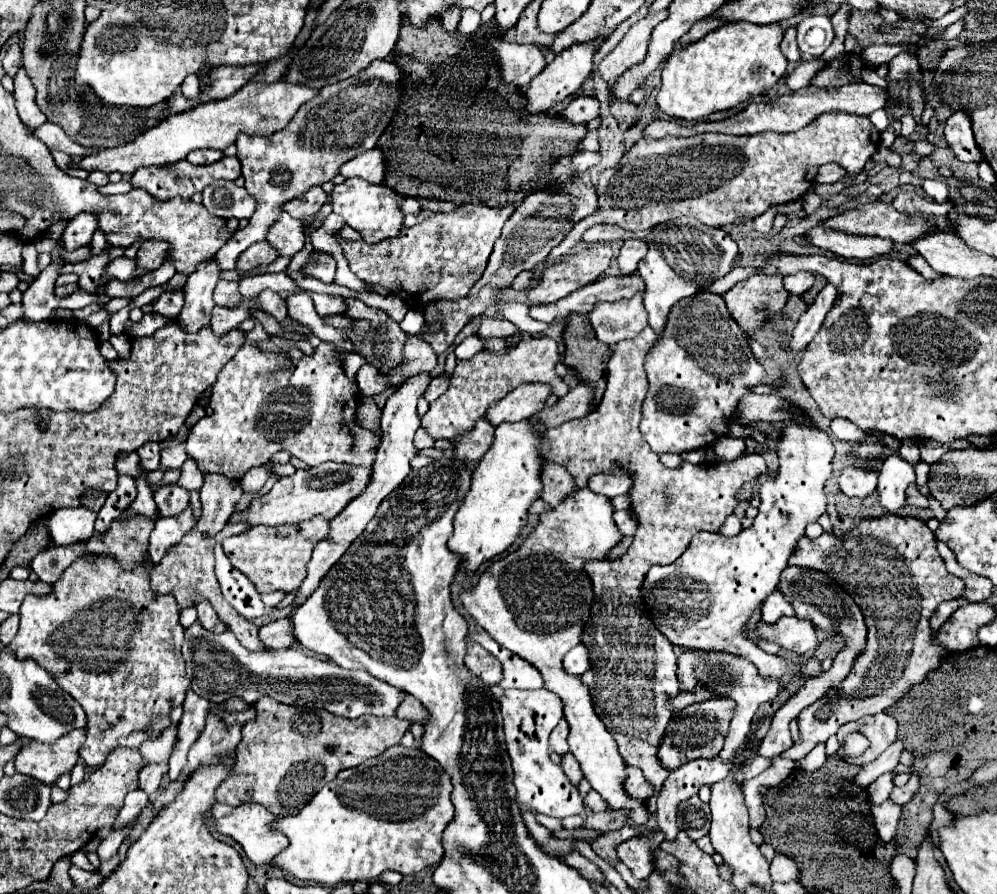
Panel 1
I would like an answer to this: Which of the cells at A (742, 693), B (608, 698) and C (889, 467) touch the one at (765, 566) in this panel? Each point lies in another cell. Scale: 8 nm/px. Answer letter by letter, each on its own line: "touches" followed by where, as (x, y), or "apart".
A: touches (735, 655)
B: touches (645, 578)
C: apart

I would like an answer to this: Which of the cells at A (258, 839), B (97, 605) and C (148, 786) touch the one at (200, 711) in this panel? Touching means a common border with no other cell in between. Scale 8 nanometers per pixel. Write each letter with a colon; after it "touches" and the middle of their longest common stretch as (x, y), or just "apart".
A: apart
B: touches (184, 697)
C: touches (167, 770)

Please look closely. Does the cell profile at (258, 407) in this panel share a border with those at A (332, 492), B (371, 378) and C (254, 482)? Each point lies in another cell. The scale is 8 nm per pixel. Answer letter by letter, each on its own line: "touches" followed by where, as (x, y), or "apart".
A: touches (341, 462)
B: touches (357, 387)
C: touches (253, 467)

